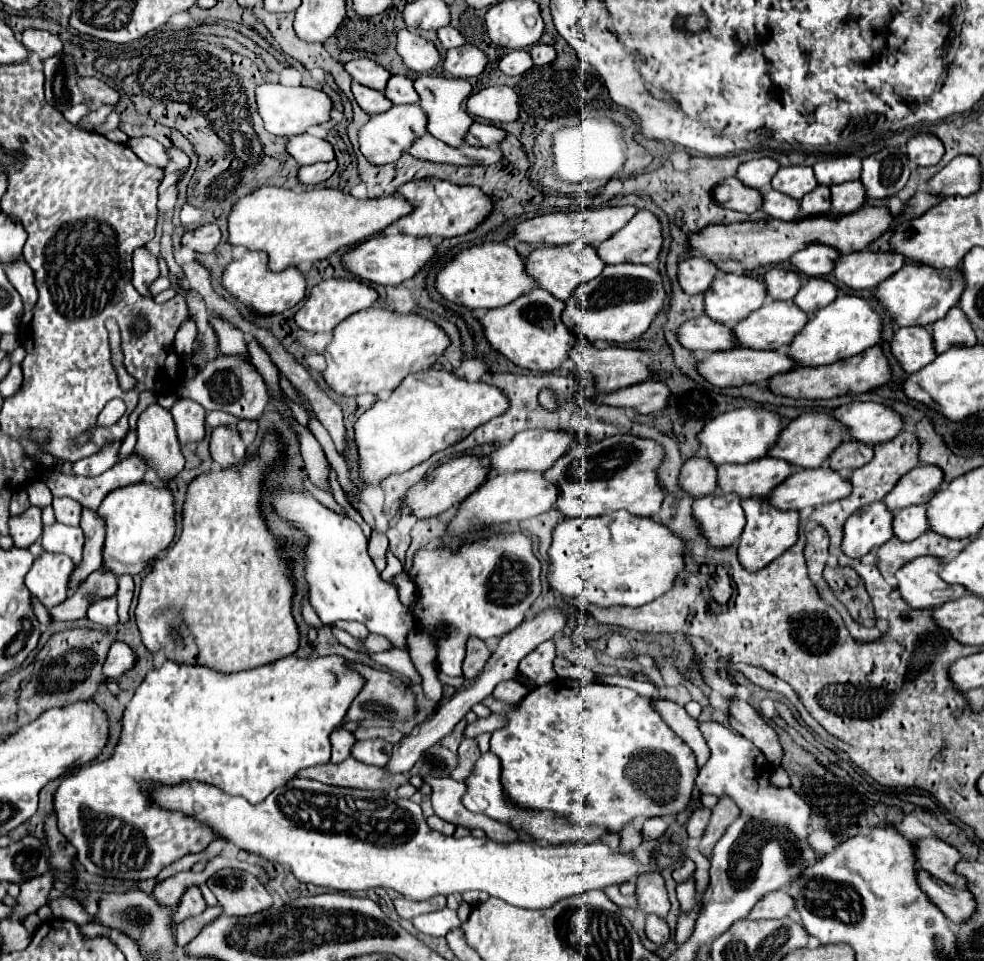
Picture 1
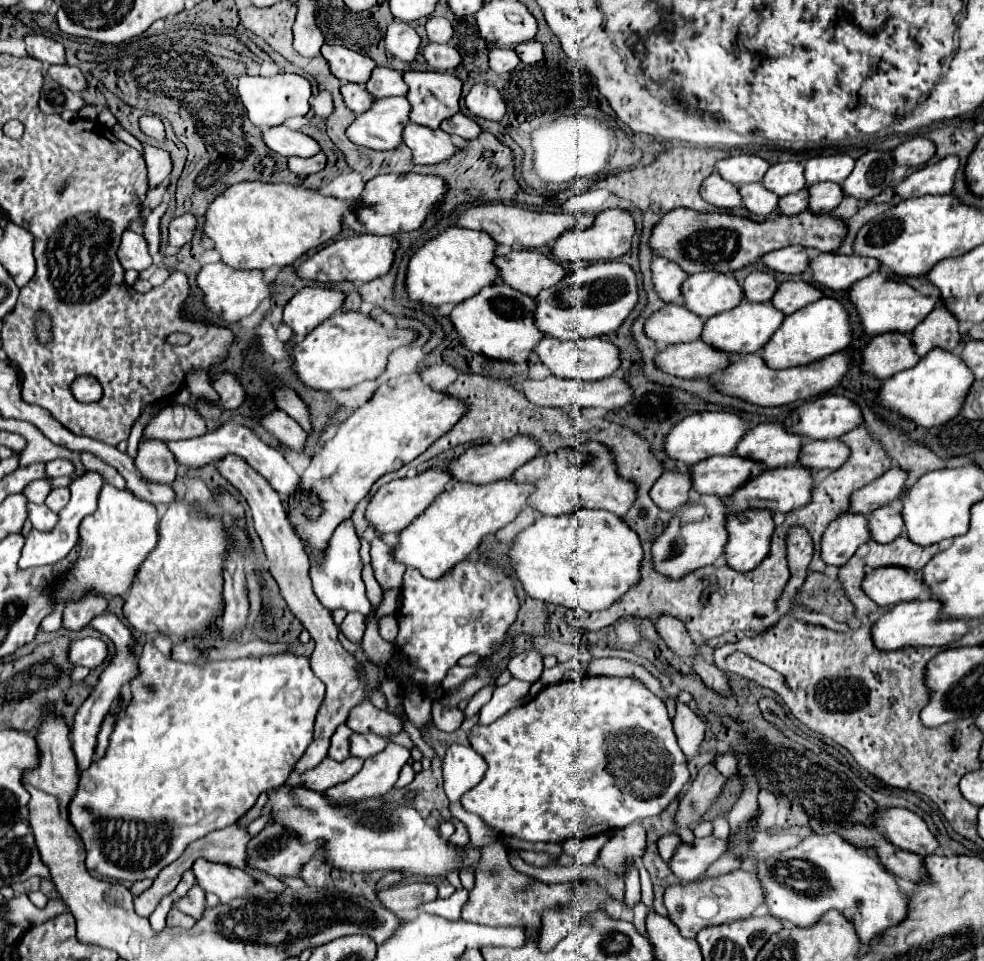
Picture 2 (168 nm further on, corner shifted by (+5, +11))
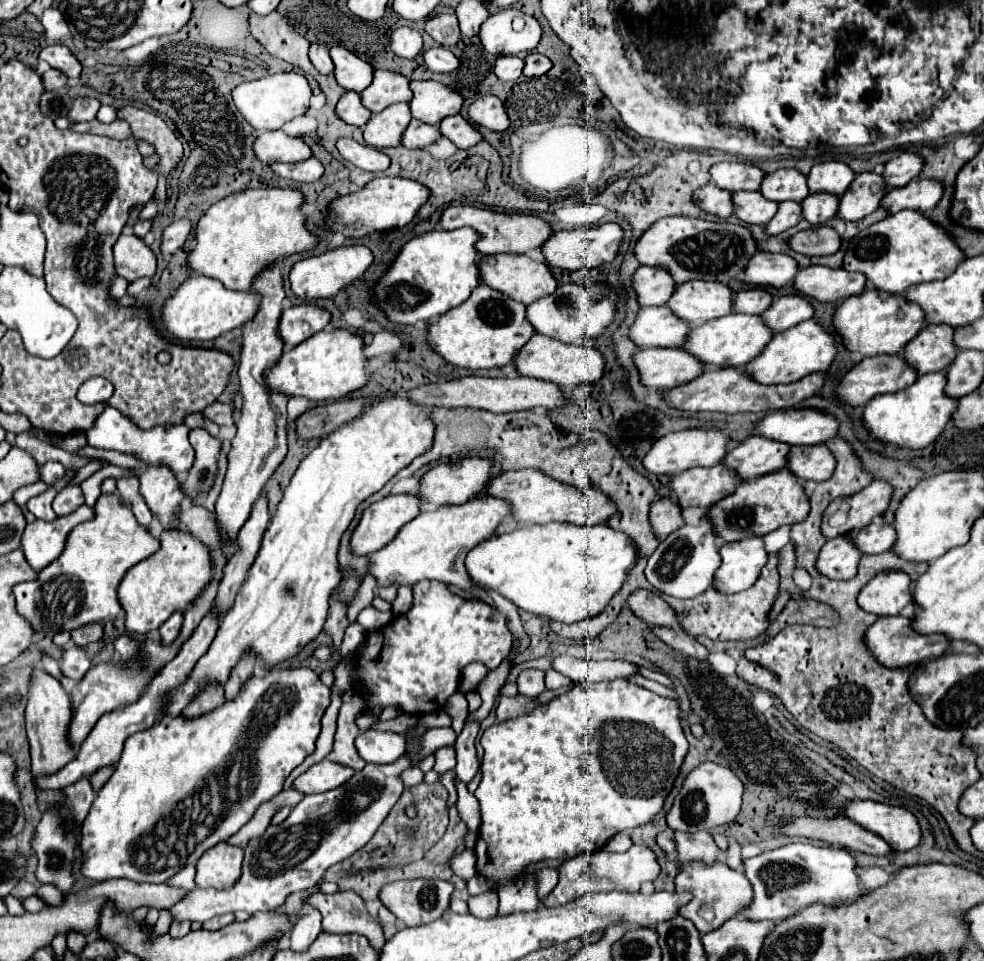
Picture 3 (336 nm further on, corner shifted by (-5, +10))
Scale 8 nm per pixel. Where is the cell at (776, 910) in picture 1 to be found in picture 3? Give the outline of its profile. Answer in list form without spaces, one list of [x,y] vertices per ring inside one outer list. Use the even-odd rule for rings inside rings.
[[[720,861],[712,865],[690,863],[690,867],[680,867],[680,873],[676,875],[676,893],[692,893],[692,899],[678,909],[678,915],[690,919],[700,933],[718,929],[726,919],[732,919],[746,909],[754,897],[748,877]]]

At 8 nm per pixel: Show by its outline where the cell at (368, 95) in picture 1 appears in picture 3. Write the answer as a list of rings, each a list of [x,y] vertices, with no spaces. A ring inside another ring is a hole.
[[[346,91],[346,95],[338,101],[336,105],[336,115],[350,123],[350,125],[356,125],[356,127],[362,127],[368,123],[370,119],[370,111],[362,105],[362,99],[360,99],[360,93],[354,93],[354,91]]]

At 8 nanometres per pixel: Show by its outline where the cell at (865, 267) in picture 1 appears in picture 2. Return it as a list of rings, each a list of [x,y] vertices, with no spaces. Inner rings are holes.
[[[826,252],[810,260],[810,270],[814,284],[830,290],[846,290],[854,282],[880,270],[880,262],[876,262],[874,258],[858,258],[854,254],[834,256]]]

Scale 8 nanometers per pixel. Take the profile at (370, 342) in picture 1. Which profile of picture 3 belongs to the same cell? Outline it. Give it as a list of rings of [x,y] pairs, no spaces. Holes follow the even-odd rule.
[[[348,329],[320,331],[294,349],[286,351],[280,361],[266,373],[266,383],[274,391],[286,395],[302,395],[312,401],[346,397],[370,381],[364,347],[364,339]]]

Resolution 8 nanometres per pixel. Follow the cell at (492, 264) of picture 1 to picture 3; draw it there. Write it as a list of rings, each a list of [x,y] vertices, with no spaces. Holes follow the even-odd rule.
[[[470,227],[454,231],[438,229],[410,239],[402,247],[390,271],[374,287],[380,309],[384,309],[390,321],[412,325],[418,321],[428,321],[436,315],[444,315],[446,311],[462,305],[482,283],[478,263],[484,255],[476,251],[478,241],[480,235]]]

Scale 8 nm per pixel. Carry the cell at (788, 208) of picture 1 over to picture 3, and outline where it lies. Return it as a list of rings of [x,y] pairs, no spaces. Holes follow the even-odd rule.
[[[738,191],[732,195],[736,215],[744,223],[756,223],[756,225],[768,225],[772,217],[778,211],[778,203],[766,199],[760,195],[760,191]]]

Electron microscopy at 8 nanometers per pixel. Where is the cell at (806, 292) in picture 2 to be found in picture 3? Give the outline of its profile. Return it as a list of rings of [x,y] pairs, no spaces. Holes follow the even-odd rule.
[[[790,293],[774,299],[762,317],[766,319],[766,325],[770,325],[774,333],[778,333],[810,319],[812,315],[814,315],[812,303],[798,293]]]

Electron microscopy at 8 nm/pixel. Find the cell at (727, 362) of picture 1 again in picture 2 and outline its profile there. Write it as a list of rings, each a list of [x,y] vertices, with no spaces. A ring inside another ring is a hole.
[[[702,340],[666,346],[654,356],[658,370],[678,378],[708,378],[728,366],[728,354],[706,346]]]

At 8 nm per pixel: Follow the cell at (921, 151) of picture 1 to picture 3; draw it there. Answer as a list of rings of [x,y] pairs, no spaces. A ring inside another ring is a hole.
[[[904,151],[886,163],[884,179],[890,187],[902,187],[920,175],[922,163],[924,163],[924,159],[920,153]]]

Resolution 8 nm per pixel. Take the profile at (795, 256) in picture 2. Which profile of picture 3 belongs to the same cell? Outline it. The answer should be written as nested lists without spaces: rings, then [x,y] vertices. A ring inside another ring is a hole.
[[[756,253],[748,267],[744,281],[758,287],[786,287],[798,273],[798,261],[786,253]]]

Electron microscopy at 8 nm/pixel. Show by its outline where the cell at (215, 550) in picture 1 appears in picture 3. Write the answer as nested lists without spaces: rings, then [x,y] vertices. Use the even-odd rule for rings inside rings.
[[[164,529],[160,551],[134,565],[120,583],[120,603],[126,611],[126,629],[130,633],[150,633],[158,629],[174,611],[186,613],[206,585],[214,579],[210,547],[188,531]]]

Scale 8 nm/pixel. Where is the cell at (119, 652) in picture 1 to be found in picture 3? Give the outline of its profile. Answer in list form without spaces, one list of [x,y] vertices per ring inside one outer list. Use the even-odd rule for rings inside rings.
[[[70,643],[64,651],[64,663],[62,663],[64,675],[70,677],[70,679],[80,681],[86,675],[88,669],[90,669],[90,659],[88,659],[86,651],[82,647]]]

